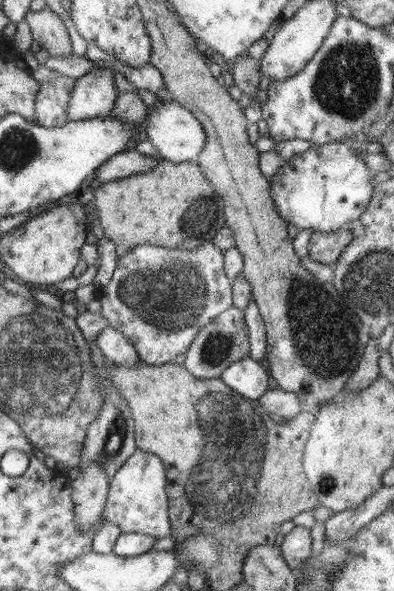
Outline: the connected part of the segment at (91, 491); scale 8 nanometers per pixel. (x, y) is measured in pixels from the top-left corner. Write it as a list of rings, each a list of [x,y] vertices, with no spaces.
[[[95,462],[88,464],[86,470],[82,470],[81,476],[75,478],[72,483],[72,496],[76,504],[74,512],[79,531],[91,529],[91,525],[100,520],[106,506],[110,483],[106,471]]]

